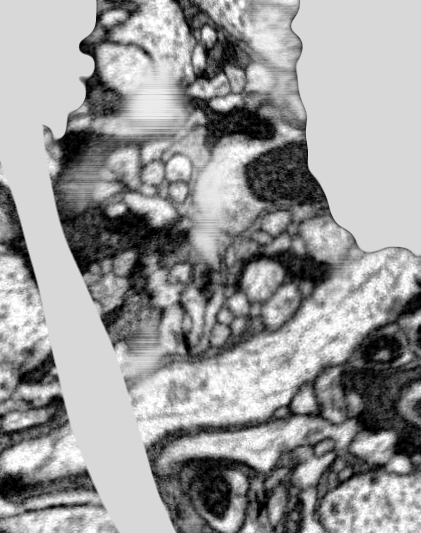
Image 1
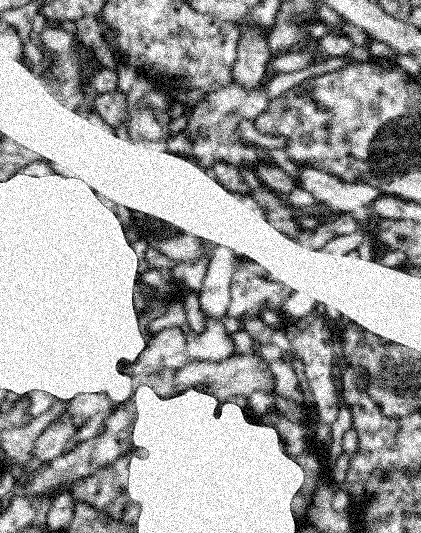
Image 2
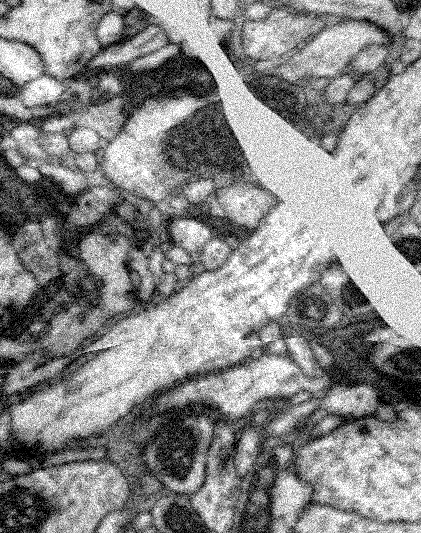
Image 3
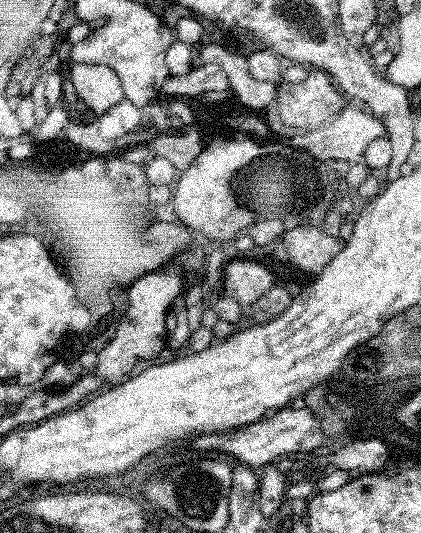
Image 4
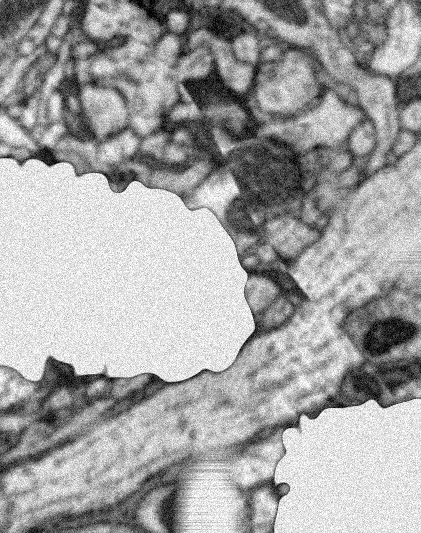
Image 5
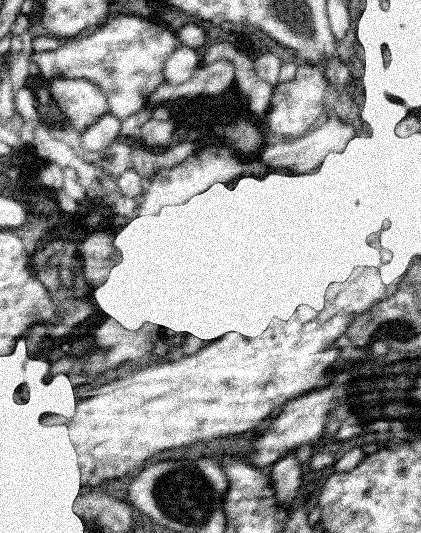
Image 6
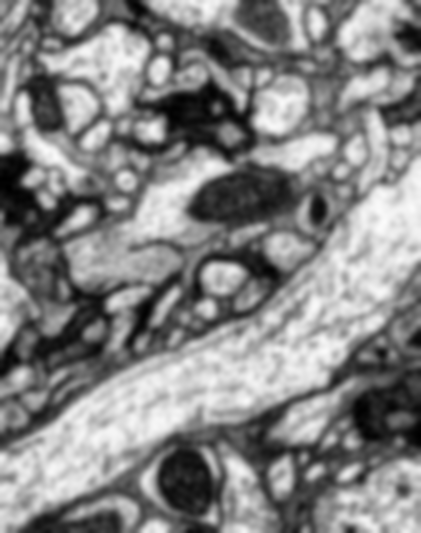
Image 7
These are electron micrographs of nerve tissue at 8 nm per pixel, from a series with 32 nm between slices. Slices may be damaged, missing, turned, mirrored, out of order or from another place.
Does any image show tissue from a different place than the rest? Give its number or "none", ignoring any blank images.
2

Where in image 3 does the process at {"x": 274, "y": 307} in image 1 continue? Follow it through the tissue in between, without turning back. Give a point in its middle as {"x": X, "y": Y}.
{"x": 213, "y": 256}

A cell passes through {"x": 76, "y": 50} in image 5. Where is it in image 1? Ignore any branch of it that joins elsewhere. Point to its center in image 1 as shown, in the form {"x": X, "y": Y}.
{"x": 112, "y": 18}

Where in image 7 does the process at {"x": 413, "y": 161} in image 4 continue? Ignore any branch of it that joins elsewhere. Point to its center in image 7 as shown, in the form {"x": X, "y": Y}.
{"x": 400, "y": 158}

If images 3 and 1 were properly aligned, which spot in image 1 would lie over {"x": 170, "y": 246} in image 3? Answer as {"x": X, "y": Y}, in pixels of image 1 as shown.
{"x": 233, "y": 291}

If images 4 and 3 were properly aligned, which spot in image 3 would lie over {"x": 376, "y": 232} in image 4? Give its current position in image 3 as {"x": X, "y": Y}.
{"x": 362, "y": 140}

